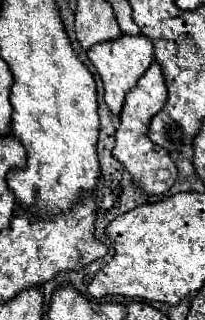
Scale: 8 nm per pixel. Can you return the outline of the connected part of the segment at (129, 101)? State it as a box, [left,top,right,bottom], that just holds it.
[112,61,176,195]

